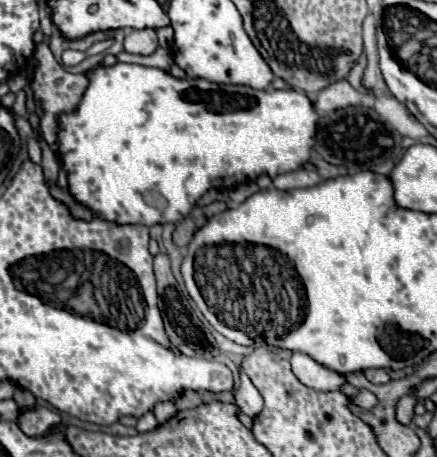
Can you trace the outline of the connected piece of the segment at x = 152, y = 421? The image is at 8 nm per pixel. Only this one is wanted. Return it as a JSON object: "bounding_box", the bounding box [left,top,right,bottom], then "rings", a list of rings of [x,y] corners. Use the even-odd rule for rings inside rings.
{"bounding_box":[136,412,158,432],"rings":[[[148,412],[146,416],[142,416],[142,418],[138,420],[138,424],[136,424],[136,430],[138,430],[138,432],[152,432],[152,430],[156,430],[156,428],[158,428],[158,422],[156,422],[156,418],[154,418],[152,412]]]}

